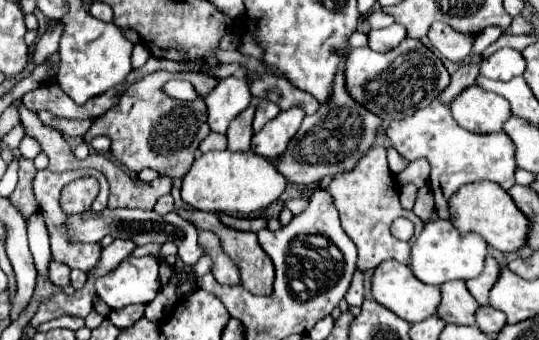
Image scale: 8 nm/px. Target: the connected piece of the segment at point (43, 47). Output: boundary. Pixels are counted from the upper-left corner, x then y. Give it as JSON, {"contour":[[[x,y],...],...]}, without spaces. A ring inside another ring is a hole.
{"contour":[[[60,22],[56,24],[54,30],[48,30],[46,34],[42,34],[36,42],[36,50],[34,50],[34,60],[36,64],[42,64],[44,58],[48,58],[50,54],[54,54],[58,50],[58,40],[62,36],[62,28],[60,28]]]}

